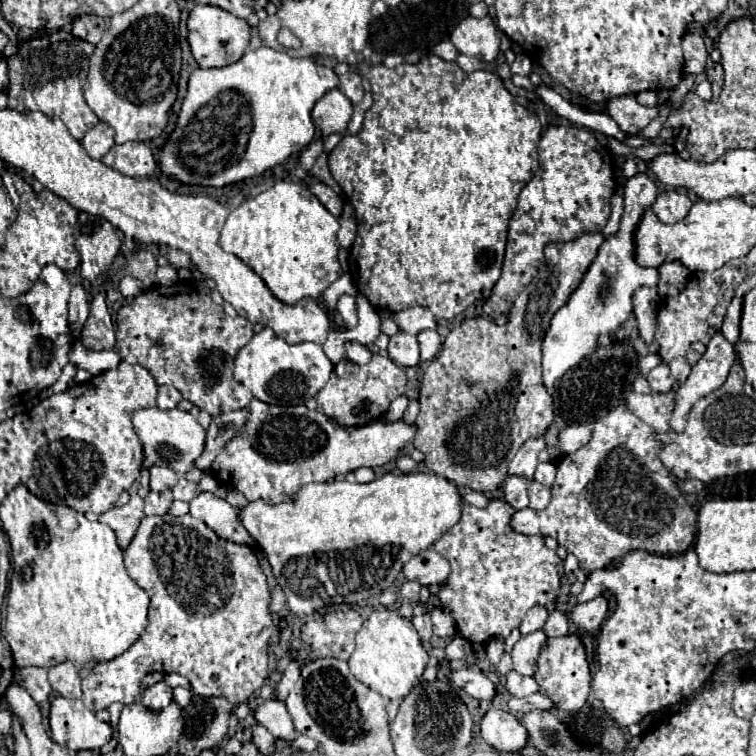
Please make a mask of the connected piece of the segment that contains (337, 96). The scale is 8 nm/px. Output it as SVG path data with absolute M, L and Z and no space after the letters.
M339 89L327 91L313 107L311 117L315 125L321 129L321 133L327 137L331 133L343 133L353 113L351 101L343 97Z

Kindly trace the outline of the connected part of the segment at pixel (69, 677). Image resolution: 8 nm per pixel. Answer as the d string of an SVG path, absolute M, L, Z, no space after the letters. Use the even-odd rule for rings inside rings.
M63 661L49 669L49 683L59 695L67 699L81 697L81 677L71 661Z

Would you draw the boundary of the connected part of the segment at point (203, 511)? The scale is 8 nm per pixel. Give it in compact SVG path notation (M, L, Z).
M199 493L191 501L191 515L195 519L201 519L207 527L211 527L219 537L227 541L255 545L253 537L239 521L239 509L229 505L225 499L215 497L213 493Z

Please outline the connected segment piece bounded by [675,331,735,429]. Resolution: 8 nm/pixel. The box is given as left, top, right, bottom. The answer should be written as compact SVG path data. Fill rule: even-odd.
M717 331L707 343L707 351L703 353L703 357L691 369L687 381L677 389L679 403L675 405L675 429L681 429L681 423L687 421L687 413L695 405L695 401L725 383L733 363L735 347L721 335L721 331Z

